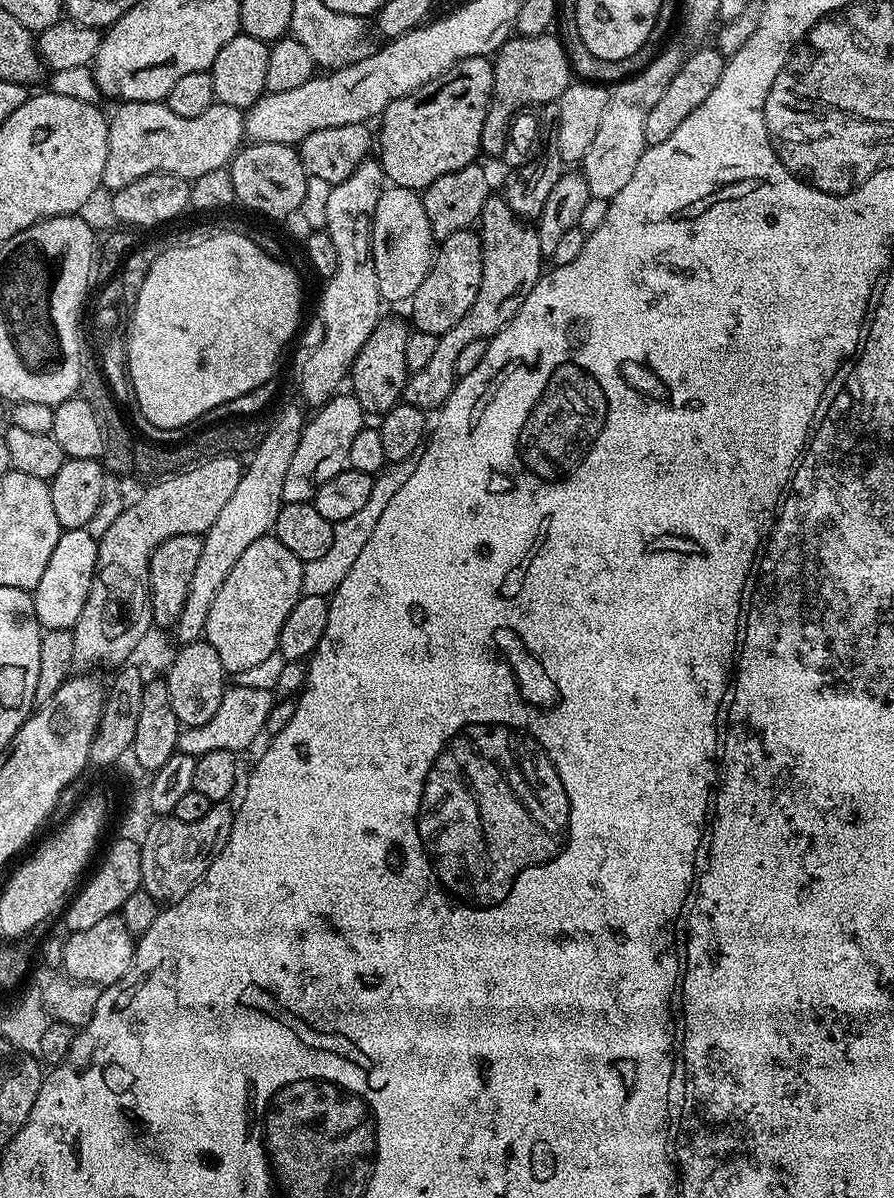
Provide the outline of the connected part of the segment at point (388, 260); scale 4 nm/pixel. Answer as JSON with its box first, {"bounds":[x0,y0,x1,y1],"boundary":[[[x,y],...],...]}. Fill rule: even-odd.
{"bounds":[370,188,438,306],"boundary":[[[392,188],[381,195],[374,206],[374,222],[370,230],[374,286],[381,301],[388,306],[400,306],[411,301],[414,290],[432,268],[438,238],[430,230],[421,193],[405,188]]]}

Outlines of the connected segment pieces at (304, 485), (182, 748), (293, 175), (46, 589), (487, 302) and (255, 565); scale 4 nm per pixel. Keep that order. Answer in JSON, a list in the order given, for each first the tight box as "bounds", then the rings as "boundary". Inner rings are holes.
[{"bounds":[281,390,366,501],"boundary":[[[345,390],[330,398],[330,403],[307,421],[308,425],[305,426],[304,432],[302,428],[294,450],[286,460],[286,470],[282,474],[281,501],[311,501],[314,490],[318,490],[318,486],[322,486],[326,478],[334,478],[334,474],[346,467],[350,445],[354,443],[354,438],[358,438],[358,434],[366,430],[364,416],[365,409],[360,407],[351,392]]]},{"bounds":[177,684,276,757],"boundary":[[[237,684],[227,687],[218,711],[210,722],[200,727],[183,729],[179,736],[177,751],[194,757],[209,753],[212,750],[226,750],[241,753],[266,727],[267,718],[275,706],[276,697],[273,691],[244,687]]]},{"bounds":[230,143,306,220],"boundary":[[[249,143],[230,161],[236,199],[268,220],[284,220],[295,213],[306,173],[297,157],[283,148],[263,148]]]},{"bounds":[31,527,98,630],"boundary":[[[87,527],[61,531],[58,546],[54,546],[50,562],[46,562],[46,571],[42,574],[42,579],[38,581],[36,588],[31,589],[34,614],[41,629],[70,630],[75,626],[82,614],[82,608],[86,606],[97,562],[98,540],[88,533]]]},{"bounds":[396,210,538,418],"boundary":[[[504,210],[497,211],[492,217],[487,217],[480,285],[478,294],[474,294],[474,302],[470,302],[470,310],[466,310],[466,314],[462,314],[450,330],[442,333],[436,341],[430,362],[409,371],[406,382],[402,382],[402,390],[398,390],[396,395],[399,407],[414,410],[419,416],[435,418],[442,406],[446,406],[446,398],[450,398],[450,390],[454,390],[456,385],[458,358],[462,358],[466,346],[470,346],[470,342],[497,336],[512,321],[514,314],[518,314],[518,306],[522,306],[530,286],[534,286],[536,281],[538,245],[535,239],[527,231],[517,228]]]},{"bounds":[203,534,301,673],"boundary":[[[271,534],[258,538],[258,542],[253,542],[242,553],[242,558],[234,562],[234,570],[226,574],[226,582],[222,582],[214,606],[210,606],[210,614],[206,614],[203,634],[203,639],[218,650],[225,673],[252,670],[276,652],[278,630],[282,630],[286,614],[294,610],[300,599],[301,563]]]}]

